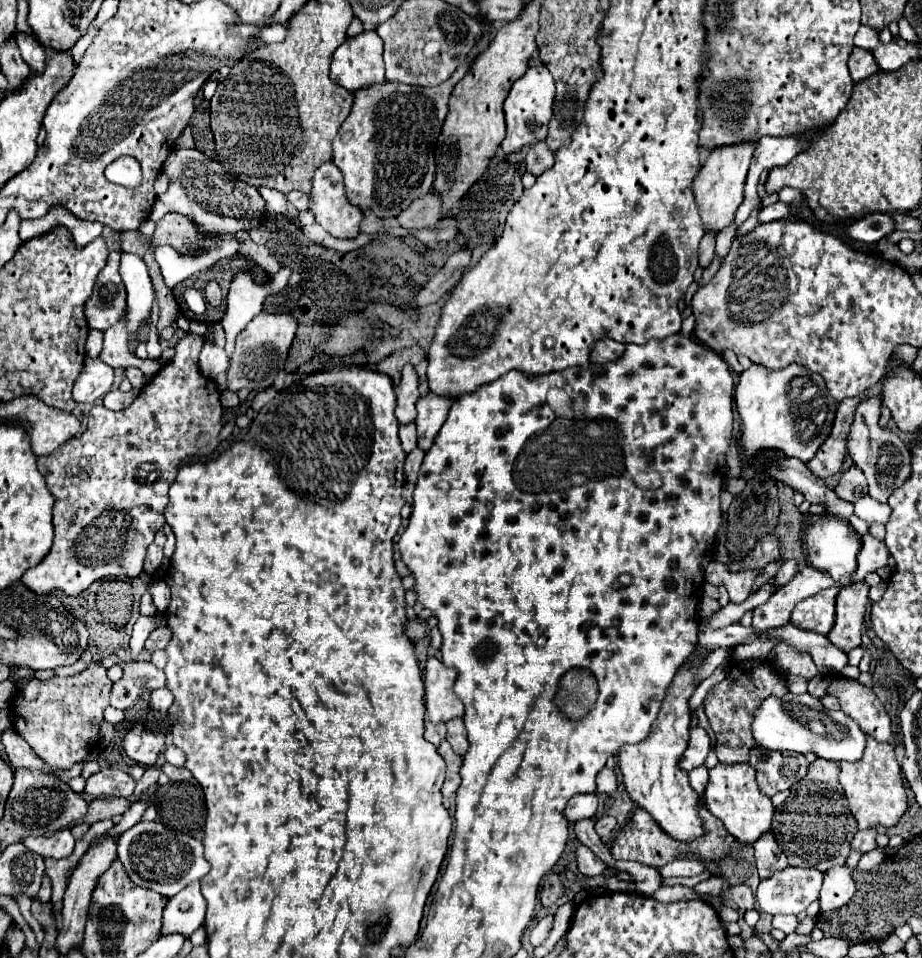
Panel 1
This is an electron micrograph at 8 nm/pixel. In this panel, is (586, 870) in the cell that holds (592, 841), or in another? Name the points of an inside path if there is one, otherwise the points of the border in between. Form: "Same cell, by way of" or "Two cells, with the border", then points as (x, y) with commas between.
Two cells, with the border (578, 844), (587, 846), (587, 848), (589, 848), (589, 850), (592, 850), (593, 854), (595, 854), (595, 856), (598, 856), (607, 866)

